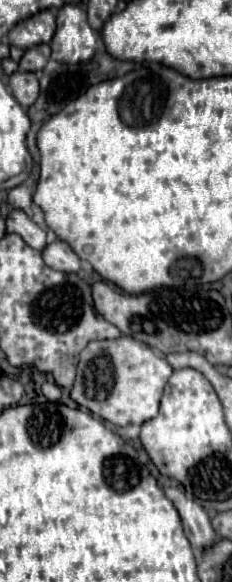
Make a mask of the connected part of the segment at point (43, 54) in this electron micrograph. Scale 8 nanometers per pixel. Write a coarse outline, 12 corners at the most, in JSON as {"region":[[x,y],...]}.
{"region":[[49,44],[27,48],[19,68],[43,70],[49,60]]}

